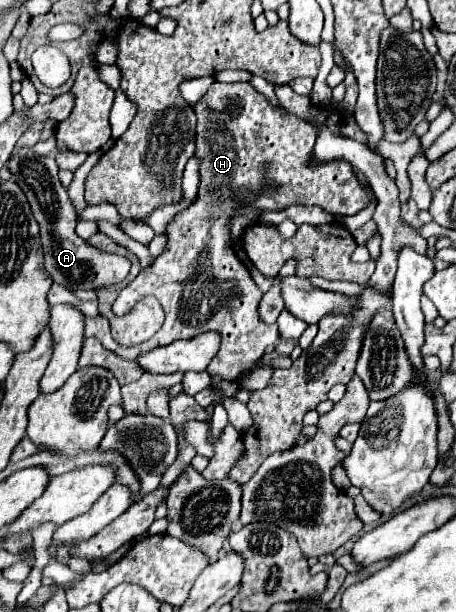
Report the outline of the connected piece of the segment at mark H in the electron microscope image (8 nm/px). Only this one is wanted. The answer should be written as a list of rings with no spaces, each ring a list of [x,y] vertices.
[[[215,81],[203,99],[199,99],[195,105],[191,105],[197,115],[197,141],[195,141],[195,159],[199,159],[199,191],[193,203],[179,211],[173,221],[165,229],[167,247],[165,251],[153,259],[149,267],[143,267],[121,293],[117,299],[117,315],[127,315],[137,301],[141,301],[147,295],[153,295],[163,311],[165,311],[165,323],[163,327],[145,343],[133,345],[133,347],[121,347],[109,331],[109,325],[105,325],[105,317],[87,317],[85,321],[84,335],[97,337],[105,349],[125,357],[129,361],[135,361],[139,355],[153,351],[155,347],[169,345],[175,339],[191,339],[205,331],[217,331],[221,333],[221,349],[215,355],[215,359],[209,363],[207,373],[209,375],[221,375],[223,379],[235,381],[239,379],[251,365],[257,361],[266,347],[277,345],[280,341],[276,323],[266,325],[259,319],[258,305],[263,293],[253,285],[253,279],[249,277],[249,271],[245,265],[237,259],[235,249],[231,245],[231,221],[233,221],[233,203],[249,203],[255,209],[261,211],[281,211],[289,205],[319,205],[327,213],[333,215],[355,215],[361,209],[367,209],[375,201],[375,193],[371,187],[363,185],[357,175],[353,173],[353,167],[345,161],[331,161],[321,167],[311,167],[311,151],[313,143],[317,139],[317,133],[321,127],[327,127],[333,135],[341,135],[341,113],[333,107],[323,109],[319,105],[311,105],[311,121],[301,119],[297,115],[289,115],[281,111],[279,107],[271,105],[269,99],[255,91],[251,83],[221,83]]]

